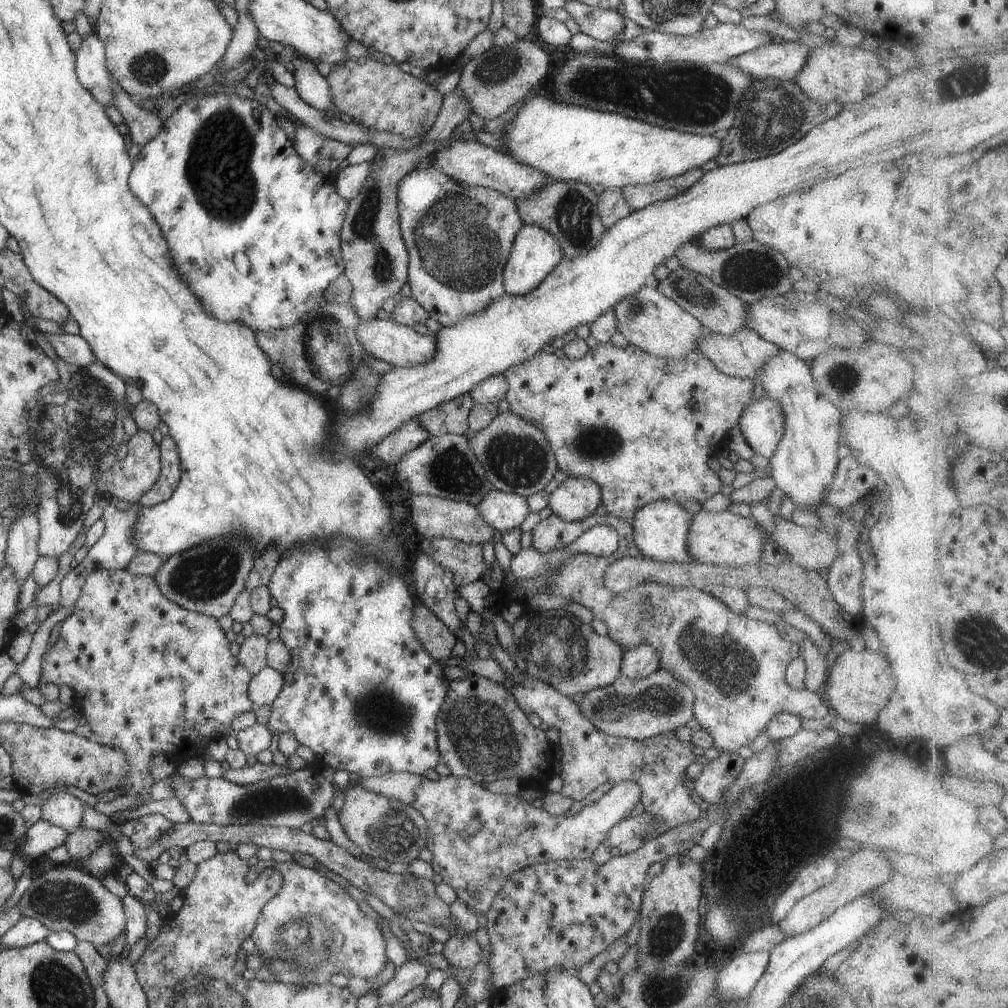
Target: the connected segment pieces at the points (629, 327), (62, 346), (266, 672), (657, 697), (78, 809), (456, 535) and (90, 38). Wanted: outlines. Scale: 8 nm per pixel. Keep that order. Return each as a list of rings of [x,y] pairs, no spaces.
[[[647,285],[640,290],[636,290],[632,296],[628,298],[622,298],[614,307],[614,314],[616,314],[616,320],[618,320],[618,332],[626,337],[632,345],[637,348],[648,352],[651,356],[662,357],[666,359],[680,358],[694,352],[698,348],[698,342],[700,338],[704,338],[708,330],[700,323],[700,320],[696,320],[692,314],[682,309],[680,304],[677,304],[664,296],[662,292],[659,292],[654,285]]]
[[[45,334],[46,340],[55,348],[56,355],[66,361],[69,366],[75,368],[91,367],[92,364],[100,364],[96,354],[92,352],[90,344],[79,335]]]
[[[265,667],[252,675],[248,686],[248,697],[255,708],[271,706],[284,685],[284,675],[272,668]]]
[[[659,669],[644,679],[630,680],[630,678],[620,676],[609,686],[590,690],[578,704],[578,710],[592,722],[596,729],[605,734],[642,741],[685,726],[694,716],[694,694],[684,682],[673,678],[668,670]]]
[[[56,793],[41,807],[41,819],[64,830],[77,829],[83,818],[84,805],[82,800],[68,793]]]
[[[410,492],[410,505],[416,531],[426,539],[443,537],[482,546],[486,542],[493,541],[495,530],[484,521],[477,507],[463,501],[452,501],[430,496],[430,494],[413,494],[412,492]]]
[[[94,32],[82,36],[81,45],[74,52],[74,56],[76,56],[76,74],[82,86],[86,86],[102,106],[114,104],[111,73],[107,68],[106,52],[100,38]]]

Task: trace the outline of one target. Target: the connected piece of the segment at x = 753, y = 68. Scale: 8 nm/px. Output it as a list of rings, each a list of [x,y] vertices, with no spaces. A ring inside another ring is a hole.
[[[768,42],[760,48],[730,58],[727,64],[742,68],[744,74],[758,79],[774,78],[780,81],[794,81],[796,74],[804,68],[810,56],[808,46],[796,42],[775,44]]]

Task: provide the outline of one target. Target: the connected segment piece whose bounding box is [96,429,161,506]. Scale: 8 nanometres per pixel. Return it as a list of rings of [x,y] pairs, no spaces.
[[[138,429],[127,445],[128,452],[125,458],[114,462],[108,470],[96,476],[96,492],[111,494],[112,498],[117,498],[124,506],[137,503],[142,498],[142,494],[146,494],[154,486],[154,482],[160,477],[161,470],[161,449],[154,442],[150,431]]]

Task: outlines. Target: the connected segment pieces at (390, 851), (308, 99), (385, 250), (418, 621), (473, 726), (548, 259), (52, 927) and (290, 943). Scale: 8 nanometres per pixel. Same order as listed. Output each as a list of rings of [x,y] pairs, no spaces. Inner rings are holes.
[[[352,776],[352,788],[345,790],[344,807],[337,815],[346,836],[372,858],[380,858],[388,863],[402,863],[405,866],[416,861],[430,837],[428,822],[424,820],[424,816],[408,804],[368,792],[362,788],[361,782],[354,782]]]
[[[296,56],[293,64],[295,66],[293,71],[296,80],[295,90],[306,105],[321,112],[330,110],[332,114],[339,117],[341,112],[332,102],[330,84],[328,84],[327,78],[318,73],[316,63]]]
[[[456,87],[454,90],[443,95],[443,104],[440,108],[440,113],[434,122],[430,131],[424,136],[424,140],[412,148],[412,150],[394,150],[394,148],[381,148],[380,154],[374,157],[372,166],[370,166],[370,174],[362,184],[360,194],[358,194],[352,201],[349,202],[344,226],[342,226],[342,256],[347,262],[345,266],[345,276],[352,284],[352,295],[348,300],[348,306],[352,306],[358,314],[358,318],[362,322],[370,322],[376,320],[377,312],[382,308],[384,300],[394,297],[400,293],[402,287],[408,282],[408,266],[409,255],[408,250],[402,239],[401,225],[399,218],[399,209],[397,206],[397,191],[400,180],[415,170],[416,164],[420,160],[424,160],[426,156],[434,155],[434,146],[440,144],[442,140],[446,140],[456,128],[462,124],[468,116],[472,114],[472,106],[468,102],[468,98],[464,96],[464,92],[460,92]]]
[[[419,600],[414,608],[413,626],[424,650],[436,661],[450,658],[454,646],[459,644],[455,634]]]
[[[471,673],[450,681],[436,721],[440,760],[453,776],[469,777],[480,785],[516,778],[521,787],[540,792],[547,790],[548,782],[556,775],[554,765],[559,759],[555,746],[547,742],[545,732],[530,724],[526,712],[502,684]]]
[[[523,225],[513,242],[510,258],[503,271],[505,292],[512,296],[530,294],[562,260],[562,248],[552,234],[538,226]]]
[[[72,864],[57,865],[38,876],[20,898],[20,906],[24,908],[23,917],[39,920],[50,931],[70,932],[77,941],[96,947],[113,942],[126,930],[122,898],[110,892],[102,884],[102,879],[82,872]]]
[[[273,859],[260,861],[254,866],[254,868],[252,868],[254,878],[256,878],[256,876],[260,876],[262,872],[268,868],[278,870],[278,872],[282,874],[282,885],[278,888],[278,892],[276,892],[276,894],[274,894],[274,896],[266,902],[264,908],[262,908],[256,922],[256,927],[252,930],[250,937],[254,940],[254,943],[258,947],[263,966],[268,966],[268,968],[272,970],[272,974],[276,976],[276,981],[291,983],[292,986],[306,987],[312,986],[313,983],[315,985],[326,984],[334,974],[342,974],[347,979],[358,977],[367,980],[375,980],[376,976],[385,970],[388,964],[388,958],[386,957],[386,942],[383,936],[384,932],[380,930],[380,926],[378,926],[378,922],[376,920],[366,916],[366,914],[360,910],[357,902],[354,898],[352,898],[352,896],[350,896],[346,889],[342,889],[338,883],[329,879],[320,872],[309,867],[303,867],[295,861],[284,863],[276,862]]]

